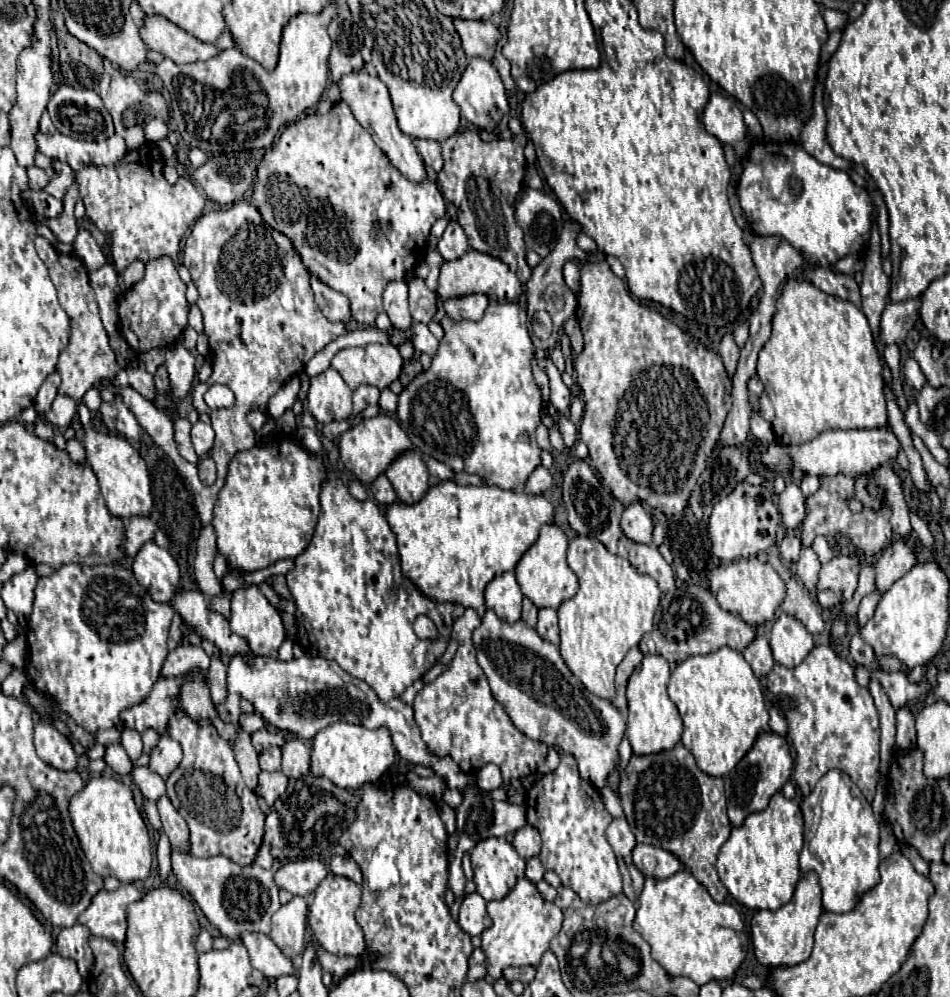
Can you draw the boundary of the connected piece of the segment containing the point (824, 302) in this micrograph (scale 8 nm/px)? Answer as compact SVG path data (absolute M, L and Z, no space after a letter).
M791 277L783 285L781 295L777 297L777 311L771 319L771 337L759 351L757 375L765 385L759 399L759 413L773 425L777 441L783 445L807 443L831 427L873 429L887 425L881 361L867 317L853 303L827 295L805 279Z

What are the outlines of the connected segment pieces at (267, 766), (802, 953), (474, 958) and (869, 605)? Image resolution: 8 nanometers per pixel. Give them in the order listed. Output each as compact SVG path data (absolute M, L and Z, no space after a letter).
M271 747L259 755L259 765L265 771L281 771L281 749Z
M815 871L801 873L793 899L779 907L777 911L757 911L751 919L751 939L755 947L755 955L765 967L777 967L777 965L797 965L801 961L807 961L813 949L813 933L819 923L819 917L823 913L821 907L821 887L819 877Z
M477 947L477 949L473 949L473 953L469 957L467 981L477 981L477 979L483 979L485 975L487 975L487 971L485 971L485 953Z
M873 591L871 595L863 597L863 601L861 601L861 605L859 605L859 611L857 611L857 619L859 619L859 623L861 623L861 625L863 625L867 619L871 619L871 617L873 617L875 607L877 607L877 603L879 603L881 595L883 595L883 591Z

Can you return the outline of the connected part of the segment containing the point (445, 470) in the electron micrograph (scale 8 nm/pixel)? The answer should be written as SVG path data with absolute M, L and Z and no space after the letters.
M425 457L425 463L427 463L427 467L429 467L429 473L431 473L433 477L437 477L437 479L453 479L453 477L455 477L455 471L453 471L449 465L439 463L437 459Z

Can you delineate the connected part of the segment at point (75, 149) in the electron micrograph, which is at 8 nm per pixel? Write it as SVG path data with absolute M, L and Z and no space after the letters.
M37 133L35 139L41 153L45 153L47 157L57 157L61 161L67 161L74 173L78 172L83 165L113 167L127 151L125 140L117 134L101 143L97 141L87 143L59 133L55 135Z

